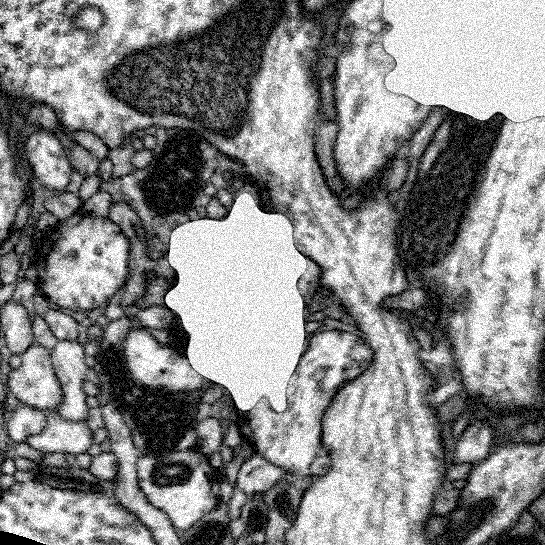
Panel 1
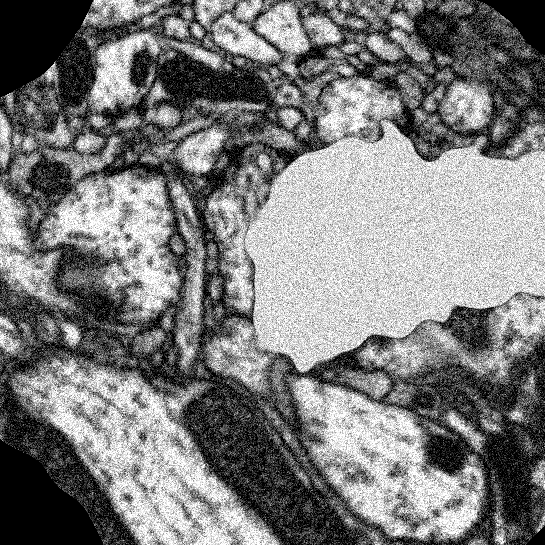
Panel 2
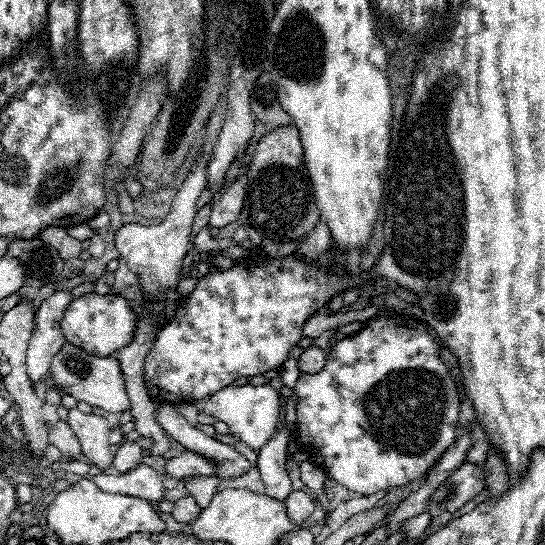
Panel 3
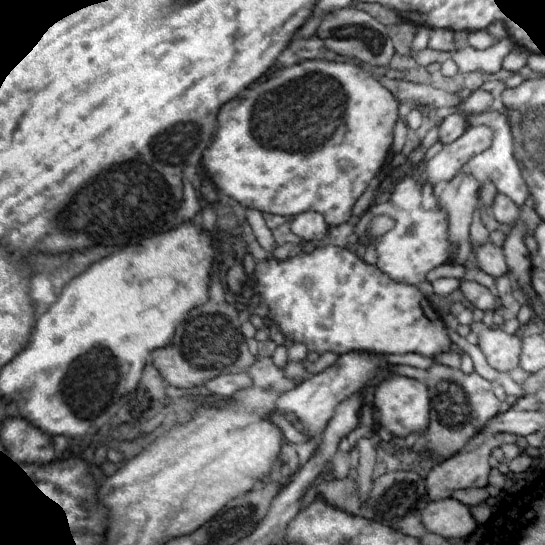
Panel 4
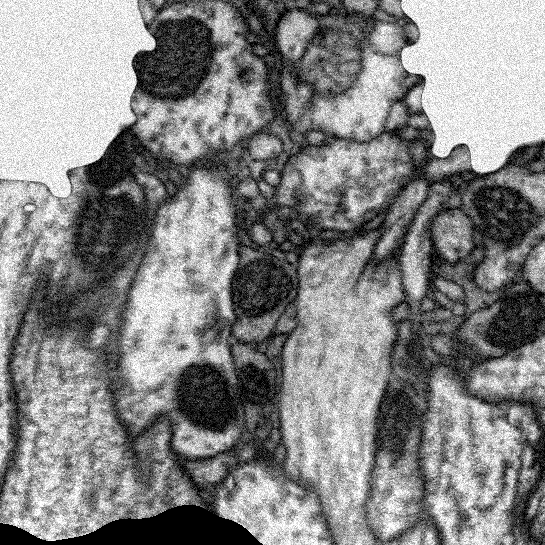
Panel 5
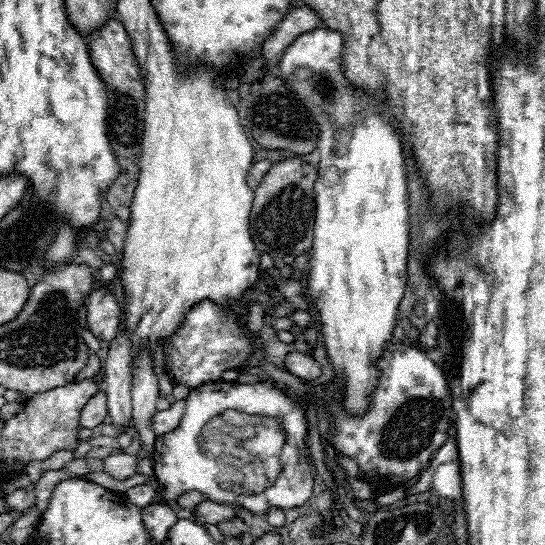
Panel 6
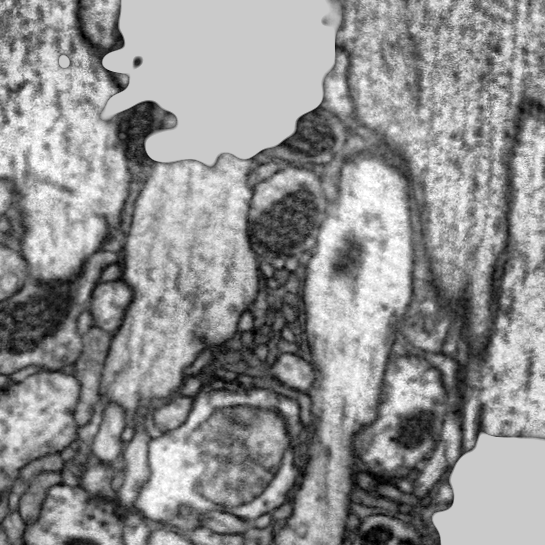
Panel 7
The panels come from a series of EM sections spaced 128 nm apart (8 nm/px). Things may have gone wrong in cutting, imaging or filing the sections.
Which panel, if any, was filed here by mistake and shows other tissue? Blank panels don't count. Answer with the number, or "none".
none

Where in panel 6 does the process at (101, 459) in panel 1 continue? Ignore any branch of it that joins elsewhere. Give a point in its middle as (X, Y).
(207, 513)

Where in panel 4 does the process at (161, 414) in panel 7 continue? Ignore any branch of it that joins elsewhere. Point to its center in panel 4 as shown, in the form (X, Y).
(480, 296)

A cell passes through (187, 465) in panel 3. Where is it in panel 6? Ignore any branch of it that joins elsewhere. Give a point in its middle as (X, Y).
(123, 467)

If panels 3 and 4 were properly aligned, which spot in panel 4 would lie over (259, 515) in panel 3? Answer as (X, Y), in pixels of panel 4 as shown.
(469, 156)

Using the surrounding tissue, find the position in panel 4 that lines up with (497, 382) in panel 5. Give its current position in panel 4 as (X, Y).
(339, 544)

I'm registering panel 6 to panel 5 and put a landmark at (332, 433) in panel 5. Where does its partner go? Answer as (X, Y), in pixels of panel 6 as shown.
(179, 93)

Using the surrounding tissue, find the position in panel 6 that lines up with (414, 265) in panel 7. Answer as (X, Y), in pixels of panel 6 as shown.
(411, 251)

